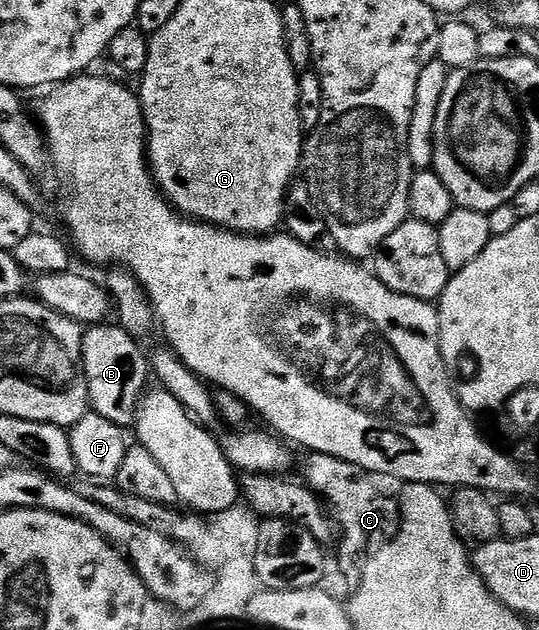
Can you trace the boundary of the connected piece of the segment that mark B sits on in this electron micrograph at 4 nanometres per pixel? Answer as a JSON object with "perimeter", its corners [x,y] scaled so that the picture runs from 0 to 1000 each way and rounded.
{"perimeter":[[[217,513],[178,514],[158,522],[152,535],[152,573],[163,606],[167,646],[200,670],[228,676],[247,675],[256,663],[256,649],[273,621],[271,595],[282,590],[275,565],[263,560],[265,548],[247,540]]]}

